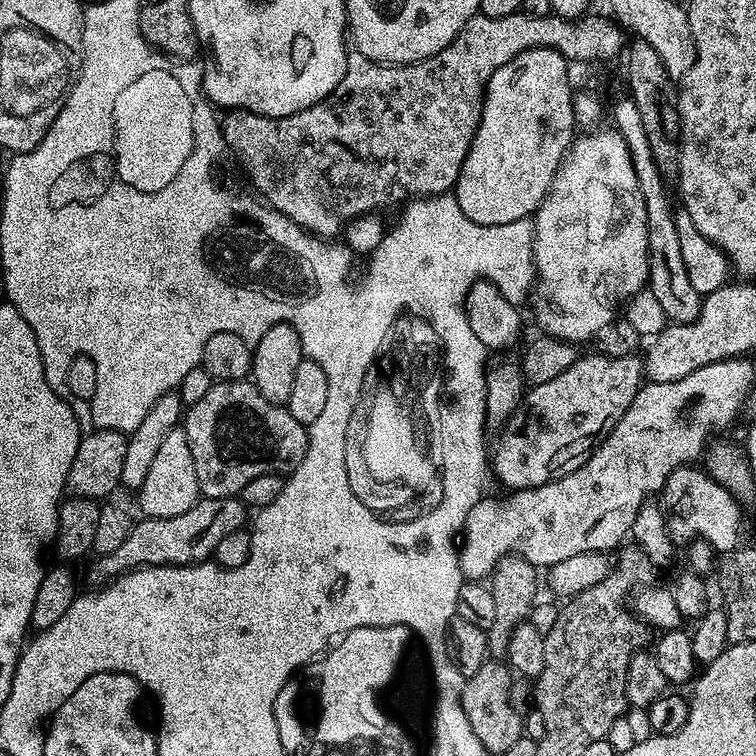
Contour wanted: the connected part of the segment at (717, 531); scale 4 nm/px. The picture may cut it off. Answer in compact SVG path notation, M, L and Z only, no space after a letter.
M696 466L678 467L664 483L660 493L660 507L664 511L670 535L674 541L682 541L682 544L695 539L704 540L713 551L720 554L735 551L741 543L741 505L707 471L698 469Z

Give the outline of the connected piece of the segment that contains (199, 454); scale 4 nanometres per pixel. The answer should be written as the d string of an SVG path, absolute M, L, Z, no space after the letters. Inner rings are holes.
M217 380L213 382L210 390L206 390L204 397L199 402L194 402L185 411L182 417L182 427L186 434L186 442L190 442L190 454L194 454L194 470L198 470L201 497L209 500L227 500L235 497L244 489L246 482L251 482L253 478L258 478L260 474L270 474L271 472L277 474L291 473L292 469L297 468L304 461L304 455L308 449L307 427L302 422L298 422L298 418L294 418L294 414L290 414L287 407L274 402L266 402L266 398L262 398L262 394L257 390L255 384L248 380Z

